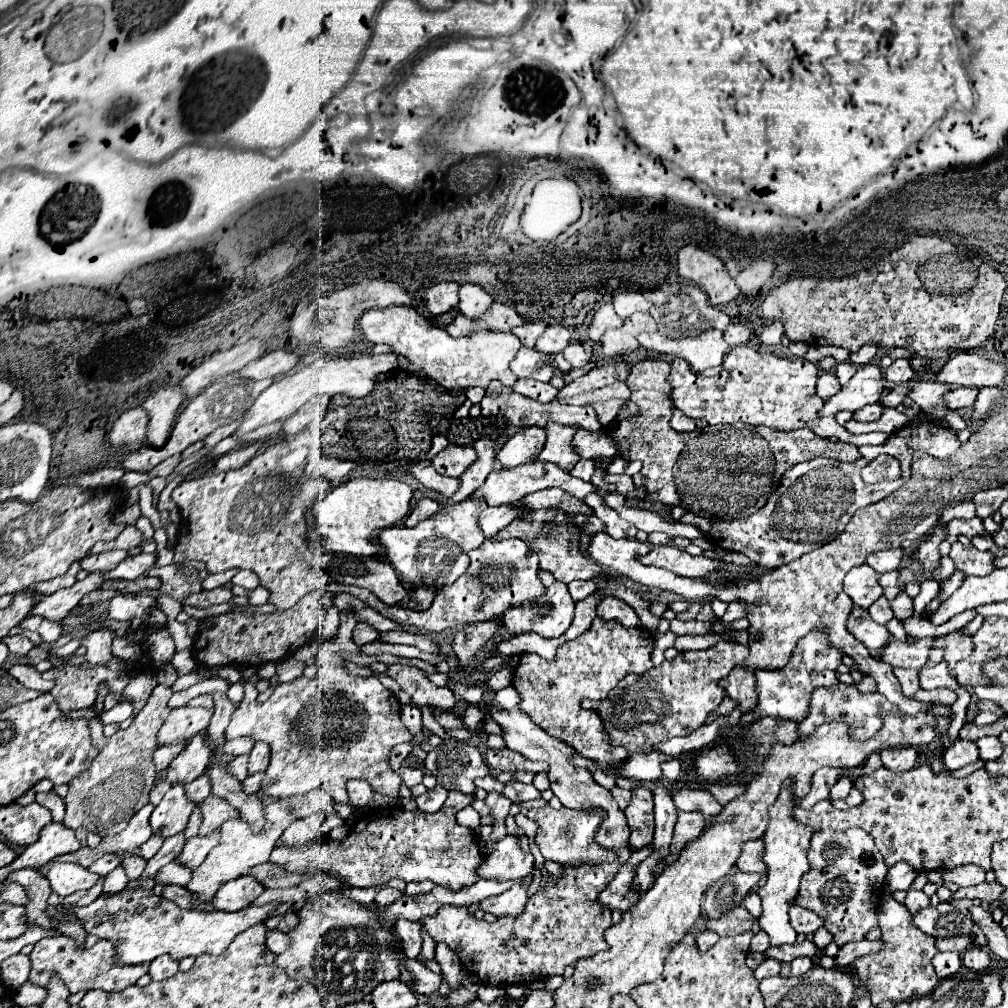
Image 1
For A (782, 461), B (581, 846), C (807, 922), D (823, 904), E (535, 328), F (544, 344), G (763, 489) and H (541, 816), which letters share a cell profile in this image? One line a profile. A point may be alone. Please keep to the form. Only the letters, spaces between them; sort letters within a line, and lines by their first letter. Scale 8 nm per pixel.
A G
B H
C
D
E
F

